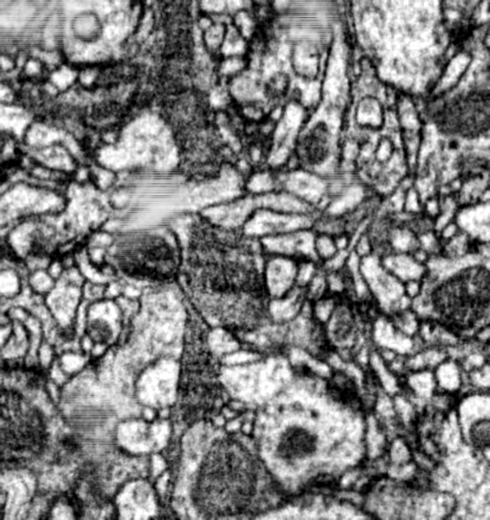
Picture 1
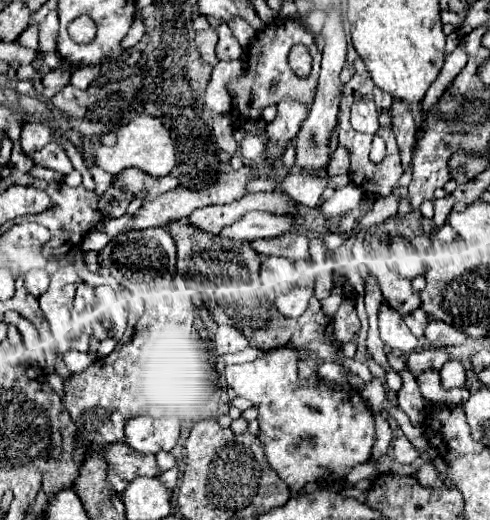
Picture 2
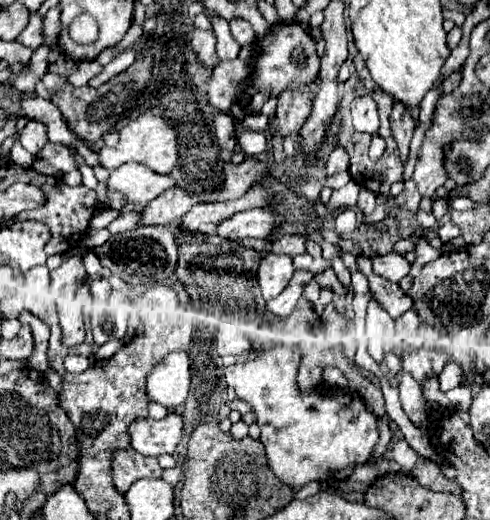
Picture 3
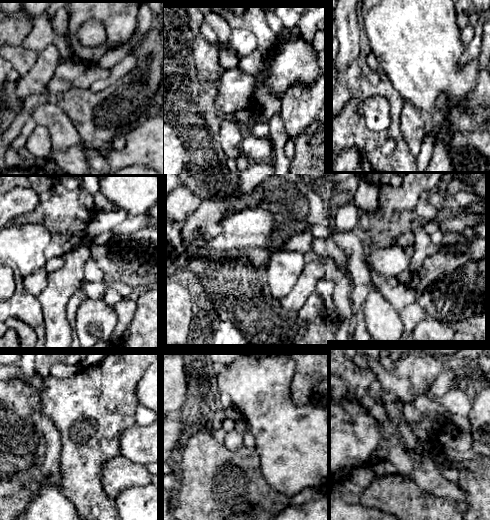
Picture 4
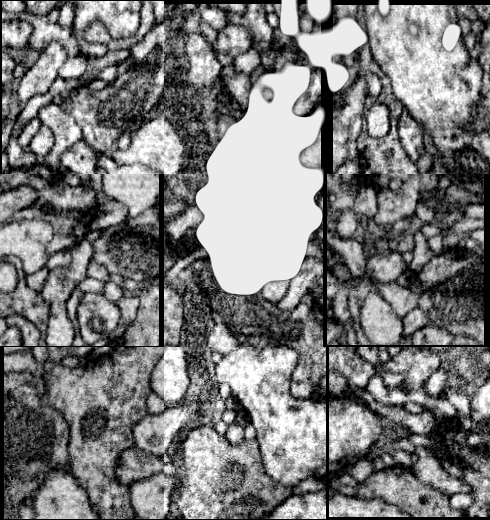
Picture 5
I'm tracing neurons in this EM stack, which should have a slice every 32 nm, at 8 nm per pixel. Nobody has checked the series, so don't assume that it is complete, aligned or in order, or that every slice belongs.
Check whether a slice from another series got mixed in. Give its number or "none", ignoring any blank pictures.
none

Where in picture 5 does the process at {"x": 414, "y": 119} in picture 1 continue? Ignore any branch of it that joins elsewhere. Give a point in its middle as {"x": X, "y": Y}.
{"x": 411, "y": 134}

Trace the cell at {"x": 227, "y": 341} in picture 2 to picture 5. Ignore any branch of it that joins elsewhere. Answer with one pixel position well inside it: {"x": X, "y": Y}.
{"x": 221, "y": 340}

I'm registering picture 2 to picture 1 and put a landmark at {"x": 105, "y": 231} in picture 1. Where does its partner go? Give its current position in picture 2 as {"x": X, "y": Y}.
{"x": 99, "y": 233}

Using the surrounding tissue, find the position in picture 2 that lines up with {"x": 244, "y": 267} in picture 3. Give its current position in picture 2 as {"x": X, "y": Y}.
{"x": 244, "y": 270}

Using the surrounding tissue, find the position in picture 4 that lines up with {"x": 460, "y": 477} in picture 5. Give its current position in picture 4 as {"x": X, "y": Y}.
{"x": 461, "y": 483}

